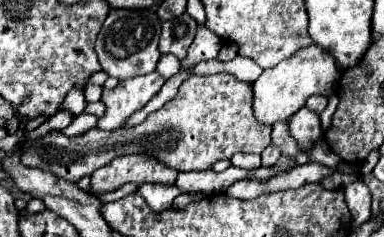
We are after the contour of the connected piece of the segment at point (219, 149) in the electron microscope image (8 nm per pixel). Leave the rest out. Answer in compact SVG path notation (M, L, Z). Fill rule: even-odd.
M211 74L211 76L189 76L181 86L177 96L167 102L157 112L149 114L147 120L133 128L119 128L119 130L99 130L91 128L83 136L67 138L61 132L49 132L41 140L25 140L23 146L19 146L19 156L25 166L49 170L57 174L59 178L77 182L83 176L91 176L97 168L105 166L113 158L121 154L149 154L163 162L165 166L171 166L175 170L209 170L213 162L217 160L229 160L233 154L241 152L255 152L261 154L271 144L271 126L261 126L253 114L253 92L249 82L239 82L233 74Z

